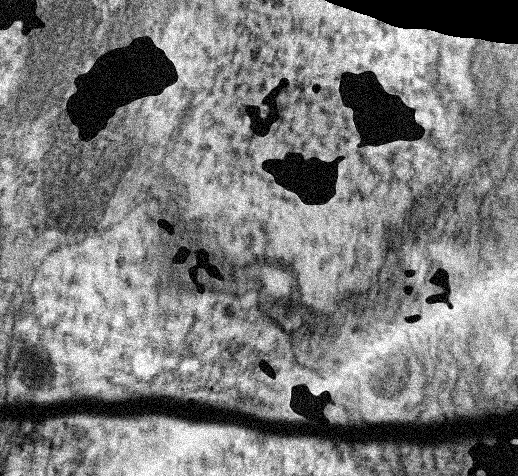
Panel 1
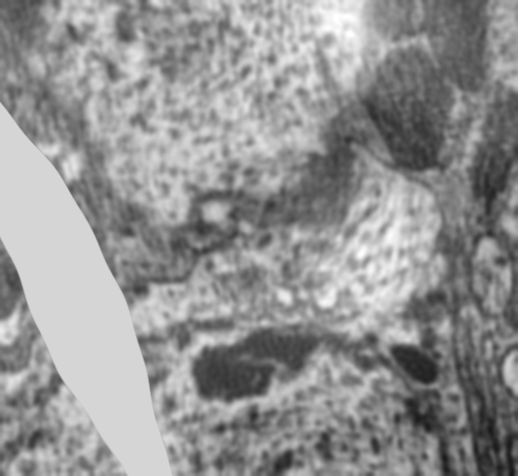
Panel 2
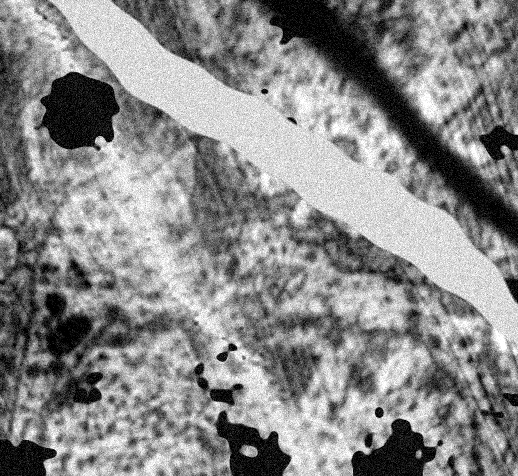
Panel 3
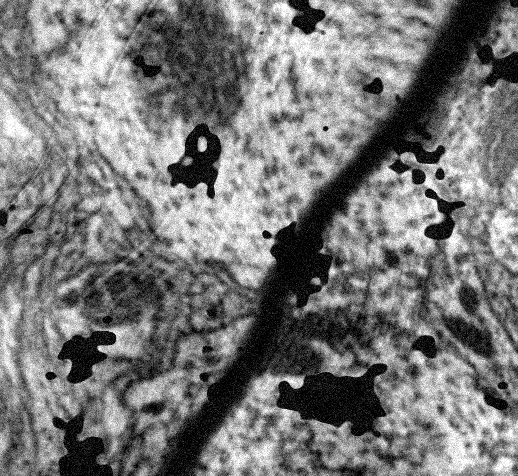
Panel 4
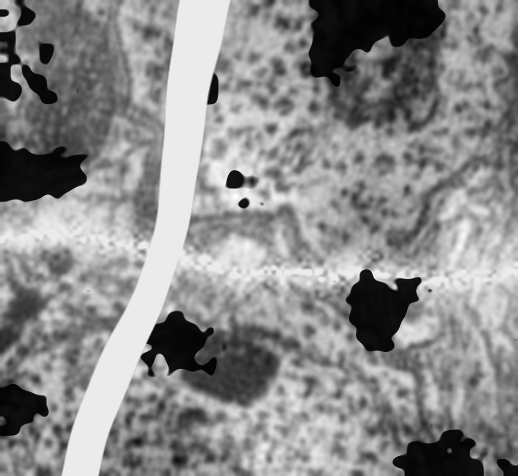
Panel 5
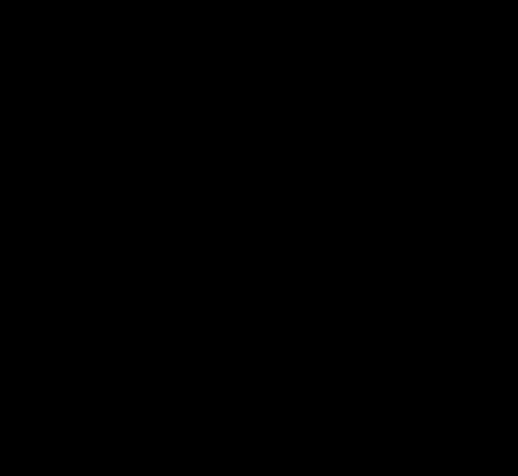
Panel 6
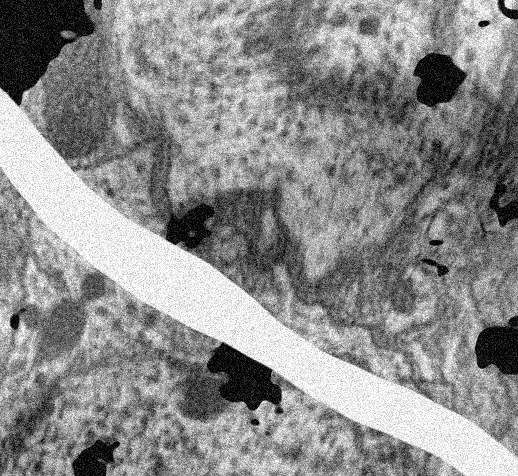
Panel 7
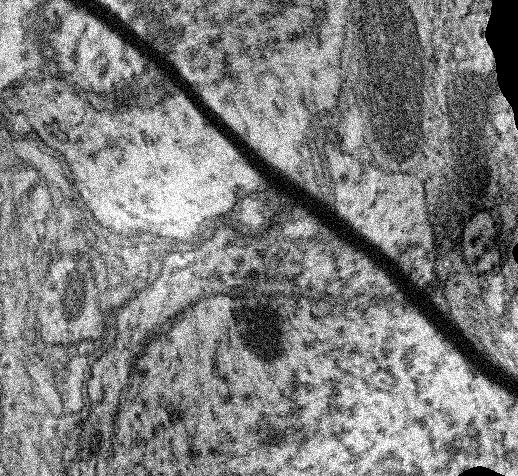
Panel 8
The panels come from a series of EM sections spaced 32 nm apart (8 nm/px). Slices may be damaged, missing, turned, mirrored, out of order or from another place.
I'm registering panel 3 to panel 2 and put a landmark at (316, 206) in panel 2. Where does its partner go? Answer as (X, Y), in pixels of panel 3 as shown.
(227, 203)

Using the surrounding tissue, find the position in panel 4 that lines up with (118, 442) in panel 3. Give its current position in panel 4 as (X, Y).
(464, 464)

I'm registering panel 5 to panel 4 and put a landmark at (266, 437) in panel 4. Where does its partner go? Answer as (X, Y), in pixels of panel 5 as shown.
(237, 466)

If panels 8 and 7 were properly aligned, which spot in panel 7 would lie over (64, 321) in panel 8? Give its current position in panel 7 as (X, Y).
(416, 312)

